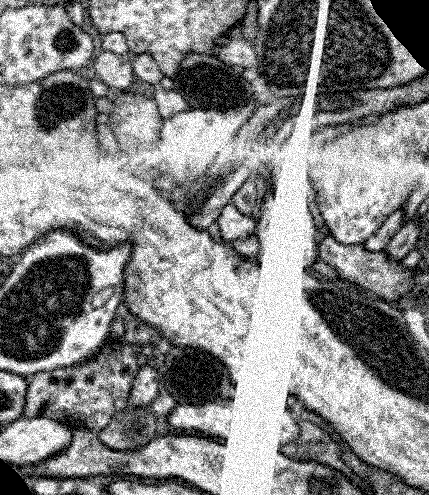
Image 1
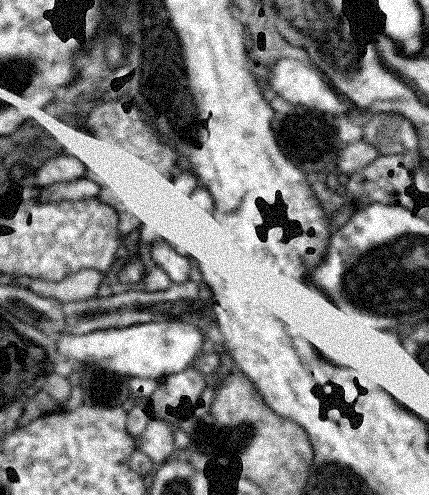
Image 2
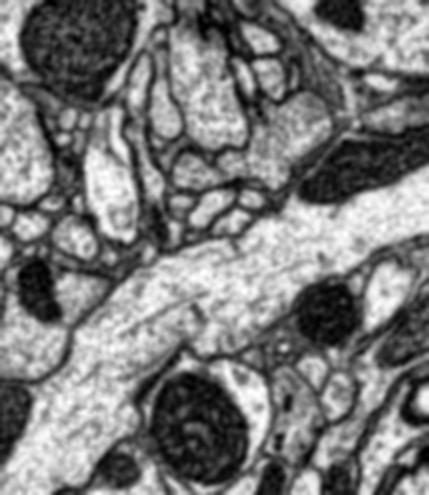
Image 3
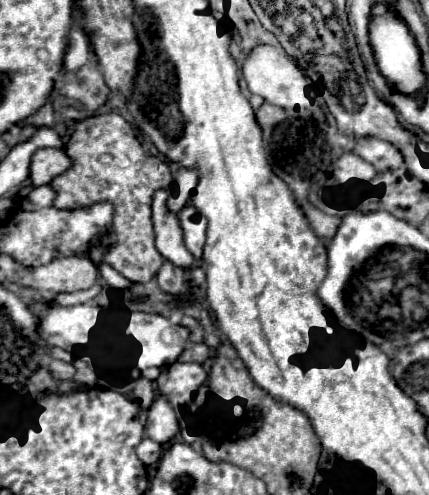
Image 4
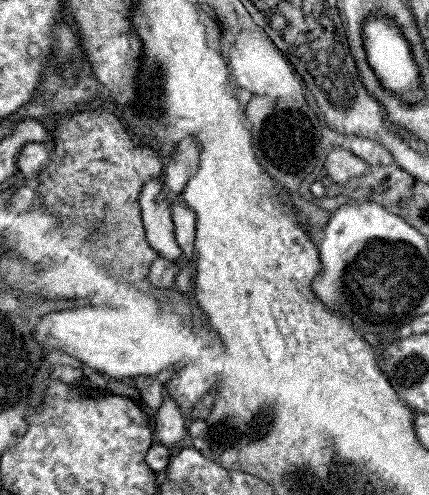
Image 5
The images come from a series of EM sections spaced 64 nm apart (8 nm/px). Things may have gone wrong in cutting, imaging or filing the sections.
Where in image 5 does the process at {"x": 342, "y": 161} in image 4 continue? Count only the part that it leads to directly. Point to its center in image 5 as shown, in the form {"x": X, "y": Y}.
{"x": 342, "y": 164}

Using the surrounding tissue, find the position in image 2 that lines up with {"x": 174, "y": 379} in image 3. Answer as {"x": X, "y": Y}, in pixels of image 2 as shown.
{"x": 350, "y": 290}

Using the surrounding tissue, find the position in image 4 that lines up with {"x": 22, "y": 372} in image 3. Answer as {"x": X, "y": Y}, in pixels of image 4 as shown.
{"x": 307, "y": 457}

